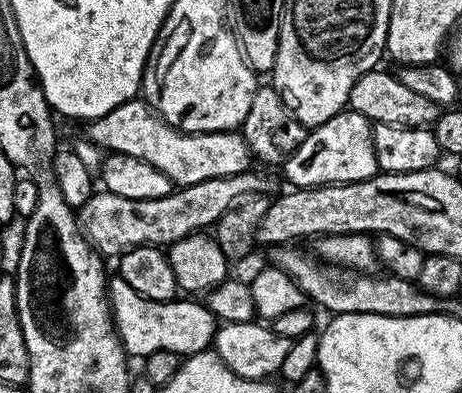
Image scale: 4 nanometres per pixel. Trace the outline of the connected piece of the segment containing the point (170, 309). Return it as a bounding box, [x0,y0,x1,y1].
[109,278,217,358]

